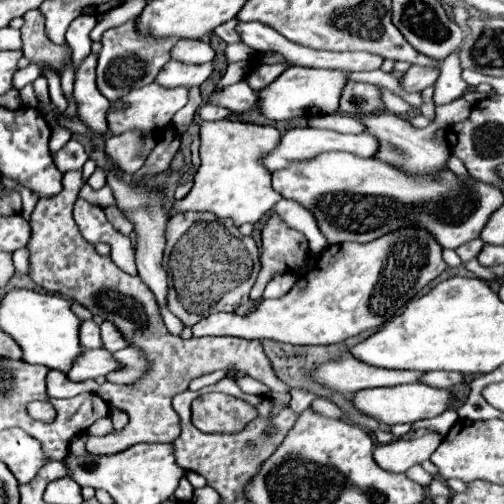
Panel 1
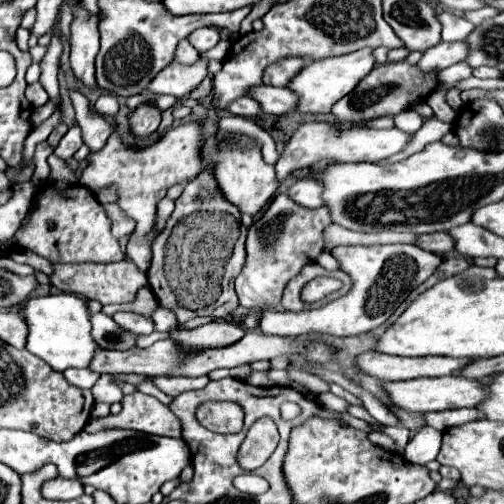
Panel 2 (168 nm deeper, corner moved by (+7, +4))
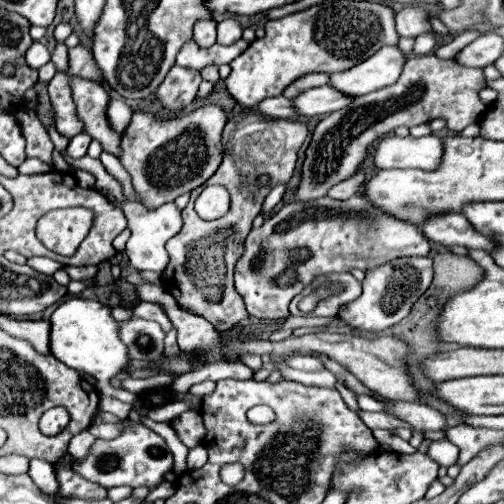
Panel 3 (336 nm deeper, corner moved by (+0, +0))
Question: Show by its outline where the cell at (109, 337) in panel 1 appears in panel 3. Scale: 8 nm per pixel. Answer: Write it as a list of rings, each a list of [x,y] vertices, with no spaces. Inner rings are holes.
[[[140,302],[136,308],[132,308],[132,316],[144,318],[144,320],[154,320],[154,322],[158,322],[164,328],[164,332],[170,332],[172,330],[172,324],[170,324],[168,316],[164,314],[164,310],[158,304]]]

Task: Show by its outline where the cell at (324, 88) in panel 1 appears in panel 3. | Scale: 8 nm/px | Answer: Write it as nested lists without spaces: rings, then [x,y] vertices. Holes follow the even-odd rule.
[[[384,46],[368,60],[344,72],[332,74],[328,86],[336,88],[338,92],[344,92],[344,96],[358,98],[372,90],[394,84],[402,72],[404,60],[406,58],[398,50],[398,46]]]

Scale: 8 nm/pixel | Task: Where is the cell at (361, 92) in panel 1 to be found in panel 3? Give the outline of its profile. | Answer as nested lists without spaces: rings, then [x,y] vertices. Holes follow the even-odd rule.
[[[434,54],[410,56],[396,84],[358,96],[352,104],[348,104],[348,108],[328,114],[316,126],[302,166],[298,200],[322,198],[334,184],[352,176],[366,158],[370,146],[374,146],[382,136],[394,132],[398,126],[410,128],[434,118],[444,118],[446,128],[460,134],[468,124],[478,122],[486,110],[478,98],[482,88],[484,76],[480,68],[464,68],[454,60],[440,60]]]

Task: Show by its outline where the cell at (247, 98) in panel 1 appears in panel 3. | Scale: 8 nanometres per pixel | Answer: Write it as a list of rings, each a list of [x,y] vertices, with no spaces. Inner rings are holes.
[[[330,86],[310,88],[308,92],[302,92],[300,96],[292,98],[292,104],[300,116],[316,116],[316,114],[330,114],[334,110],[344,108],[350,104],[352,98],[340,94],[338,90]]]

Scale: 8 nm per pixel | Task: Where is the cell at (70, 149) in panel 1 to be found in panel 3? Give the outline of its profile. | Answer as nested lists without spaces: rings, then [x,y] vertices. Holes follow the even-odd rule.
[[[80,132],[78,136],[74,136],[72,140],[70,140],[70,144],[68,144],[68,156],[70,158],[82,158],[84,154],[86,154],[86,148],[88,148],[88,144],[90,144],[90,136],[88,134],[84,134],[84,132]]]

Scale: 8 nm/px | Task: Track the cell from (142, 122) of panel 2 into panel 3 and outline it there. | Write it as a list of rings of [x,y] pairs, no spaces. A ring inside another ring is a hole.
[[[174,66],[160,84],[156,98],[166,110],[176,114],[194,102],[200,82],[202,82],[200,72]]]

